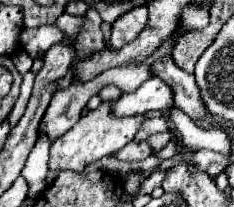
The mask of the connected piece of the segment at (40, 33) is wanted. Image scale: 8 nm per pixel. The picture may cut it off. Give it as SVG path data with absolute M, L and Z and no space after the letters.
M55 24L25 28L19 36L19 46L29 58L45 58L47 50L65 40L65 32L61 32Z

